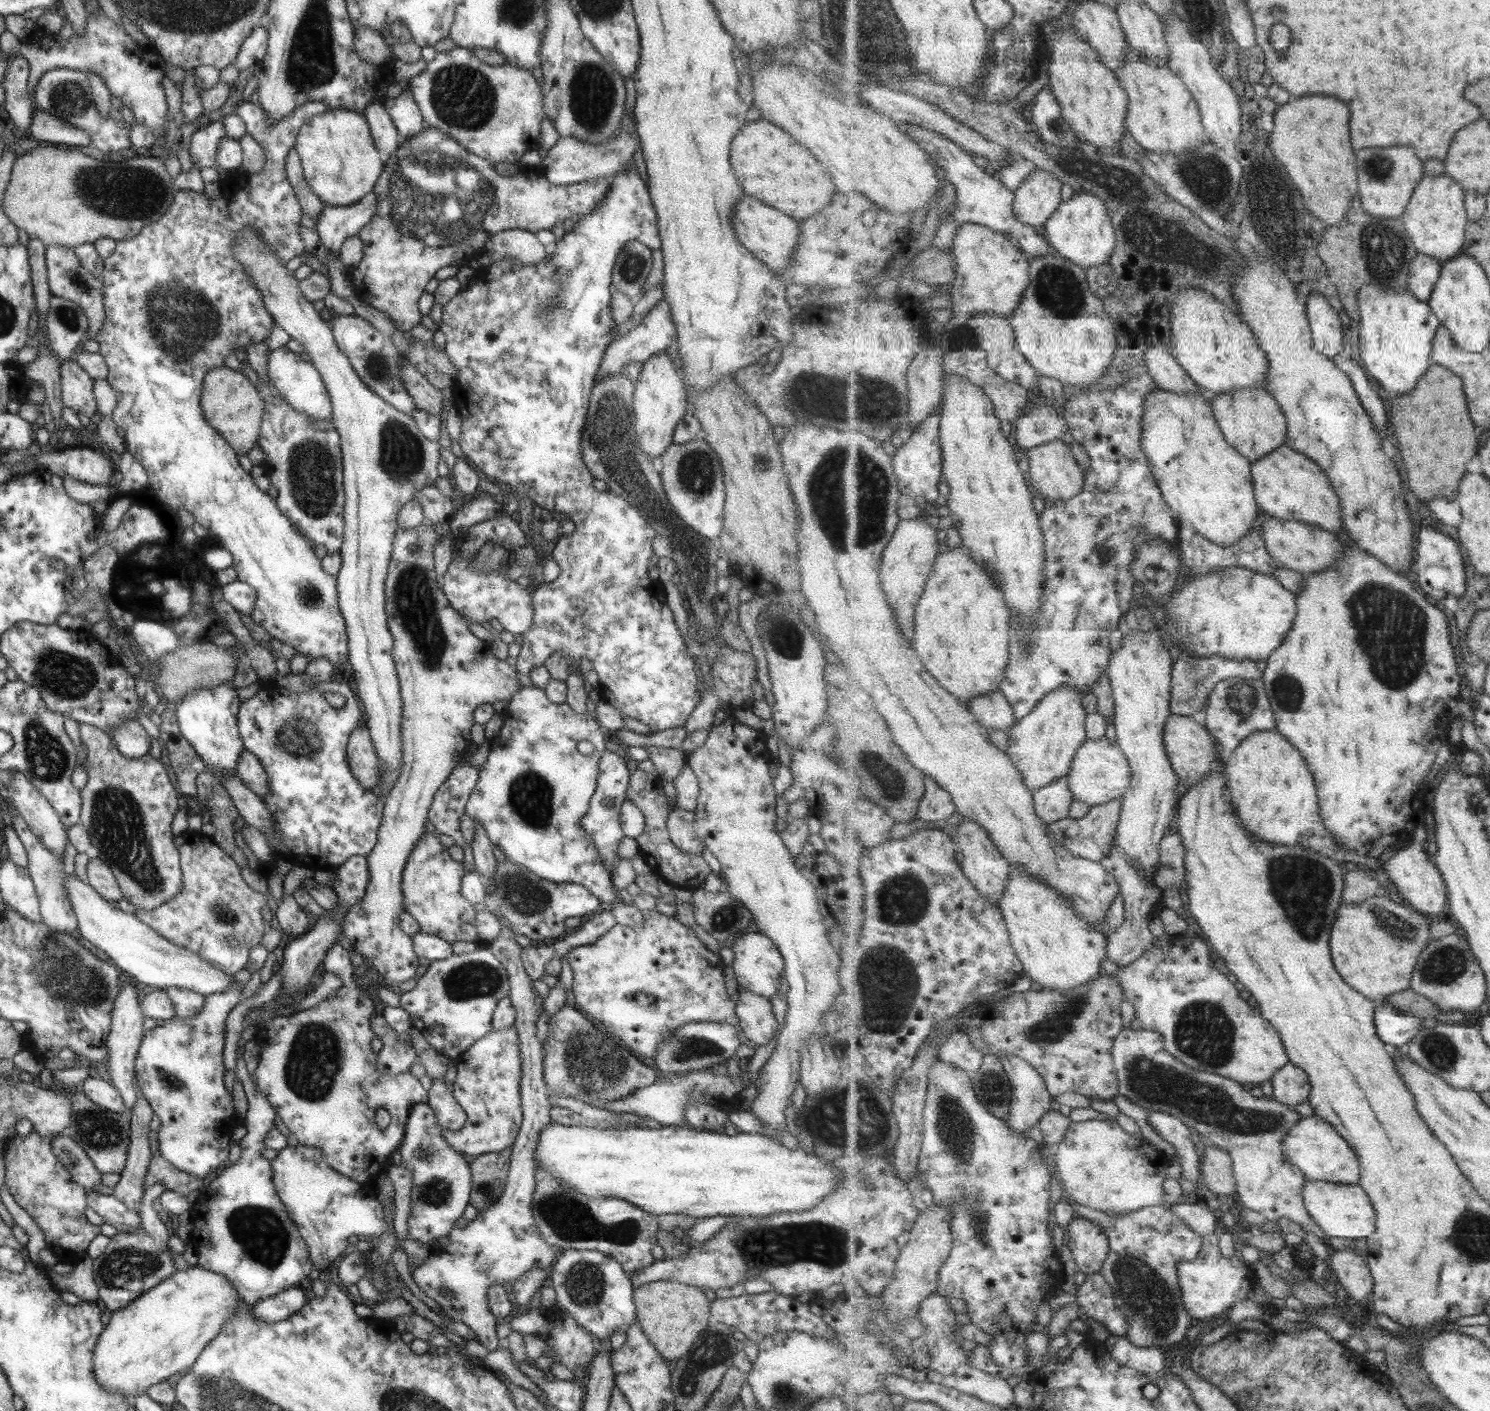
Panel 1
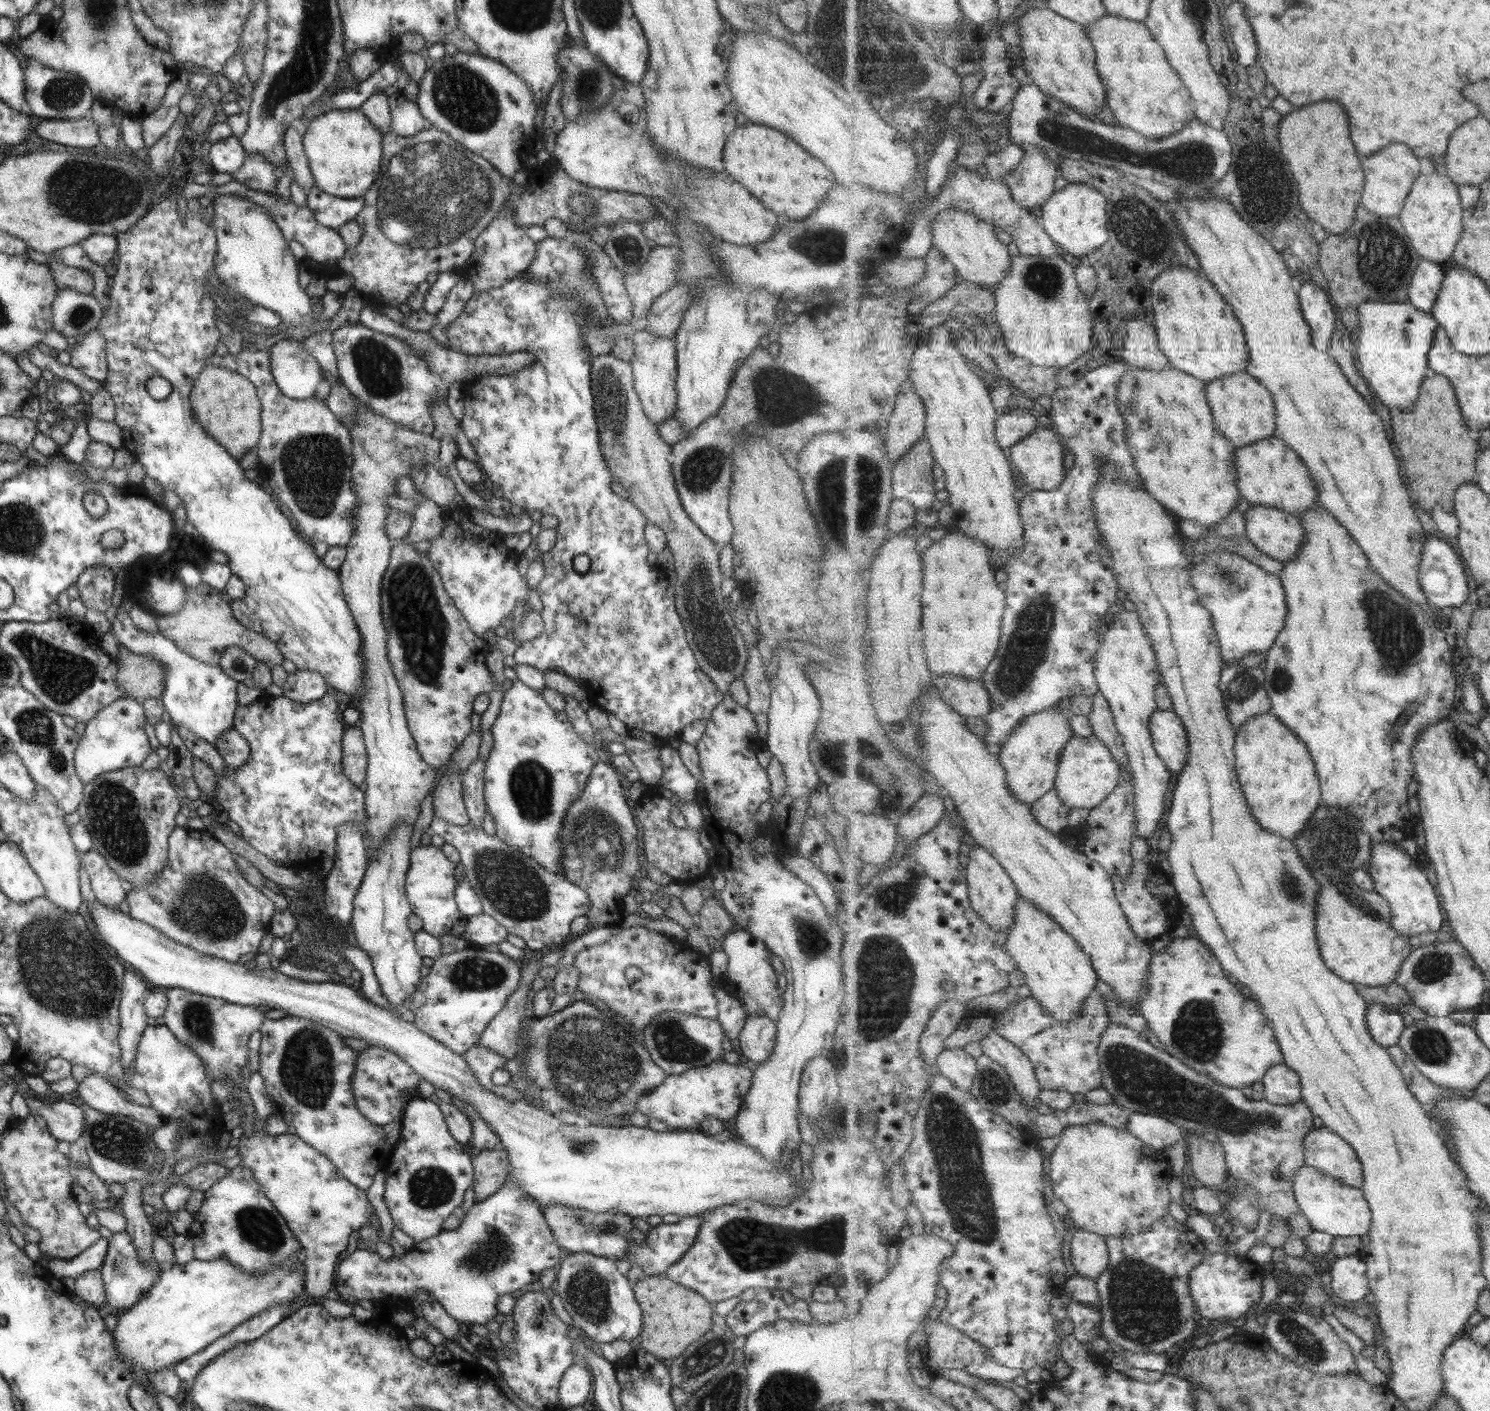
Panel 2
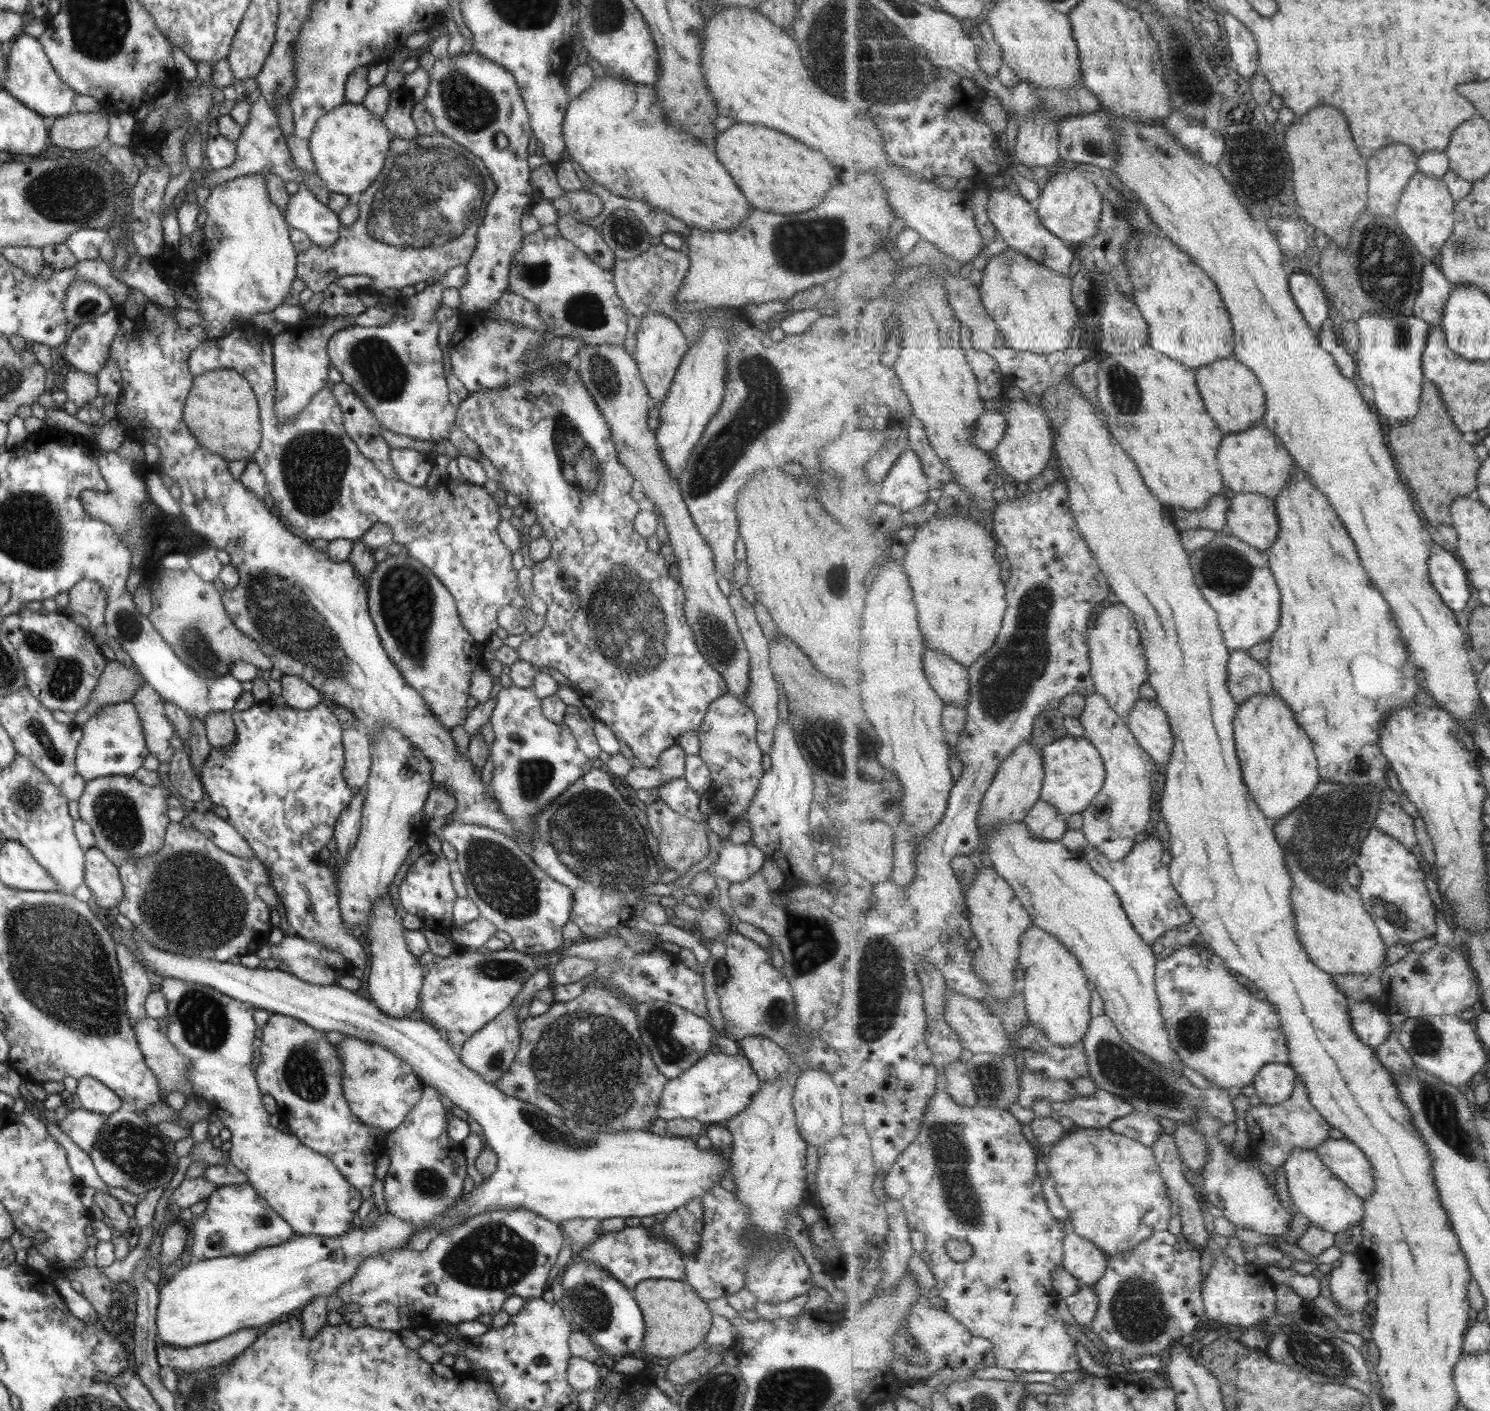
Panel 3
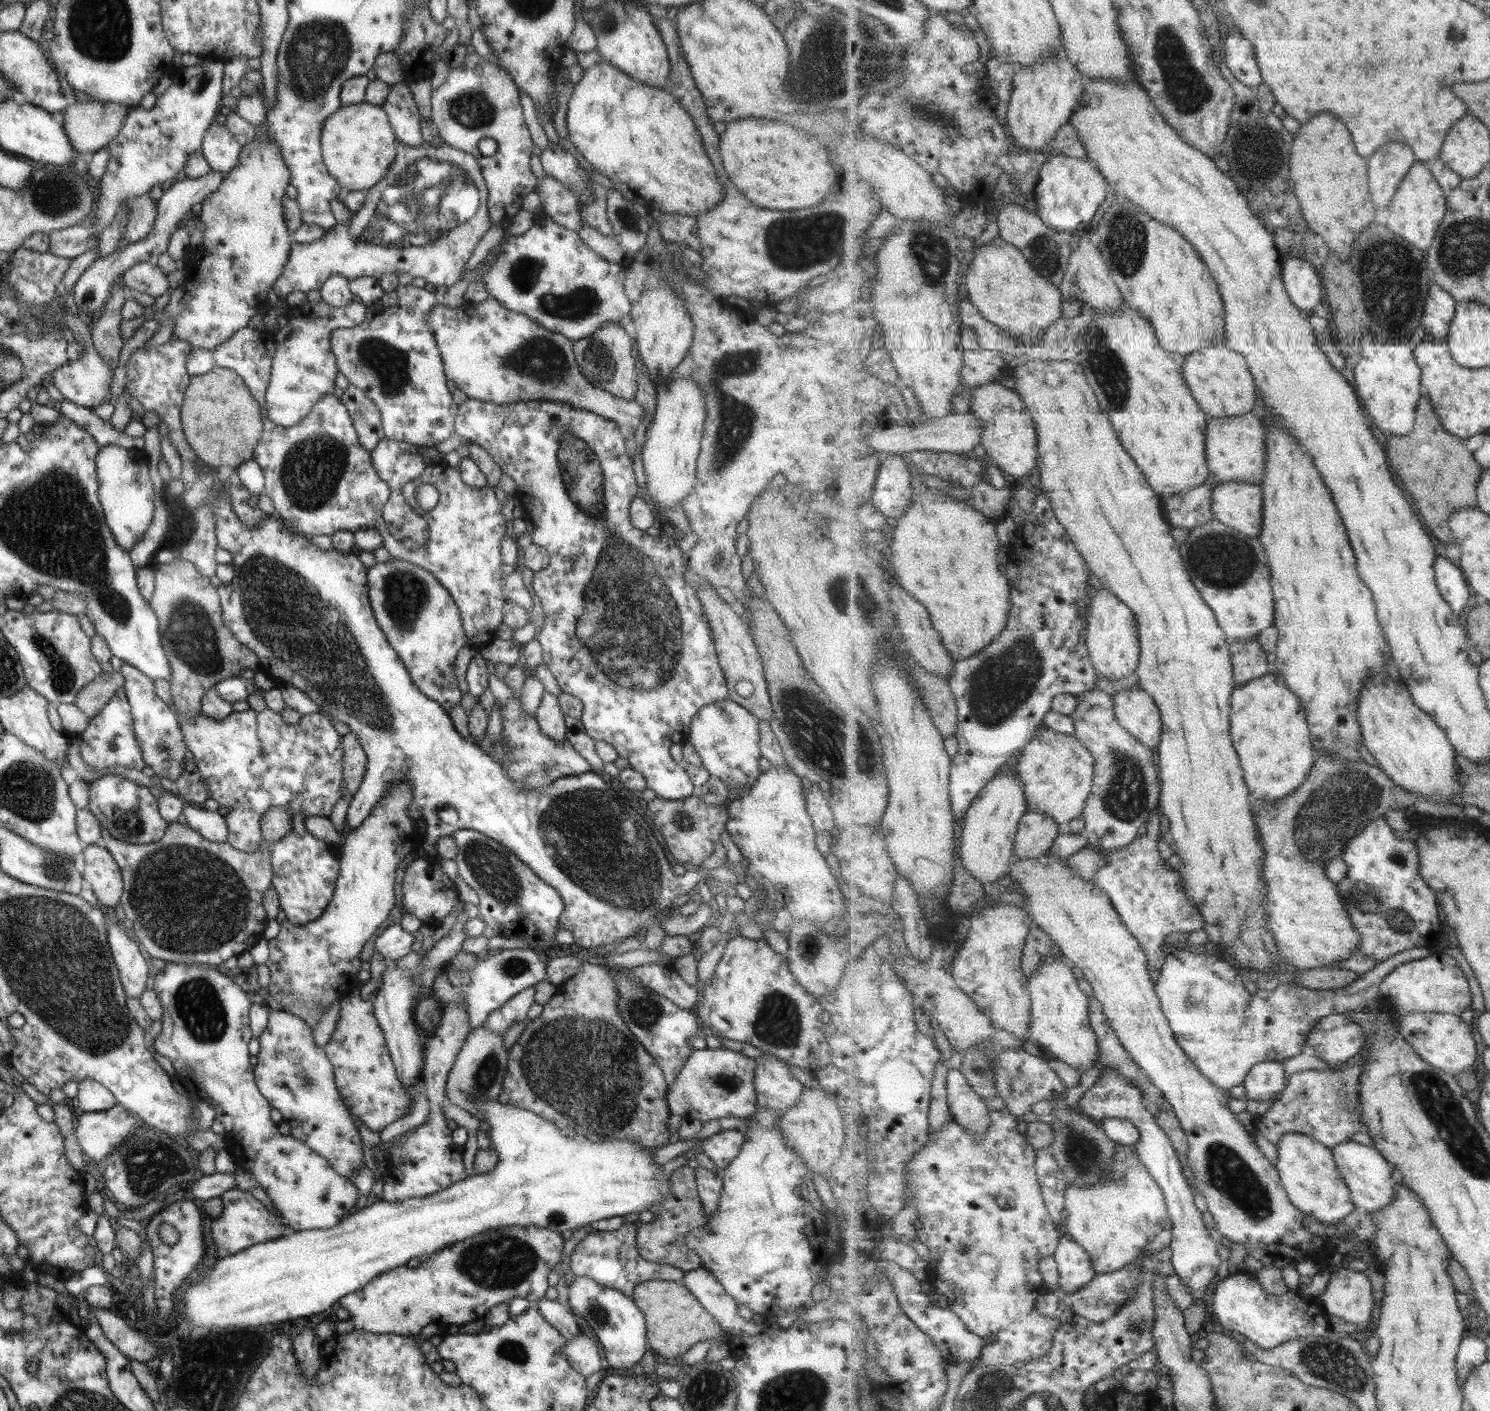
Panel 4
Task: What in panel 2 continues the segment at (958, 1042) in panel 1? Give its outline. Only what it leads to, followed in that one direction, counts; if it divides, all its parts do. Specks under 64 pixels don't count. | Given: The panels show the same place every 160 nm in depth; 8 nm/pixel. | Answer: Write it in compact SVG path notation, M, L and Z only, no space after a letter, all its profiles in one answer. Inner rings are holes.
M962 1048L945 1049L938 1058L938 1071L952 1080L961 1091L970 1092L977 1076L977 1058Z

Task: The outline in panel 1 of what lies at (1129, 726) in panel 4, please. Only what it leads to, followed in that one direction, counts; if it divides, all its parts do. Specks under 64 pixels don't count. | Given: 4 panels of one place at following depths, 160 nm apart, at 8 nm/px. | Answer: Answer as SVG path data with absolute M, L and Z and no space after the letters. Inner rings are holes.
M1171 713L1165 723L1164 741L1172 767L1176 770L1181 784L1191 788L1198 785L1205 777L1219 769L1225 769L1226 756L1219 743L1210 733L1201 718Z

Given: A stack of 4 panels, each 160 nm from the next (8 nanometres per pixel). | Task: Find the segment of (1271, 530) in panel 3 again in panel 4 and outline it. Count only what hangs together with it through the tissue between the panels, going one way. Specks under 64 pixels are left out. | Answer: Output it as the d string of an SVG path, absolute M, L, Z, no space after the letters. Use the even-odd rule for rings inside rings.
M1246 482L1216 483L1212 509L1216 518L1227 526L1259 538L1264 521L1263 487Z

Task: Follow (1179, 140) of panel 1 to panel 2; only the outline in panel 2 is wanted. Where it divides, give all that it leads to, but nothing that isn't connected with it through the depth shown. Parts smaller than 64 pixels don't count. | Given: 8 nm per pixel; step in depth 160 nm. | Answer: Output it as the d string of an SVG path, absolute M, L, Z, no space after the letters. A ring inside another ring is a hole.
M1105 13L1098 21L1091 23L1087 31L1096 50L1097 70L1107 87L1108 107L1118 124L1136 130L1147 138L1162 139L1182 131L1193 119L1197 119L1191 108L1192 92L1171 66L1164 46L1153 38L1145 23L1129 20L1118 14Z

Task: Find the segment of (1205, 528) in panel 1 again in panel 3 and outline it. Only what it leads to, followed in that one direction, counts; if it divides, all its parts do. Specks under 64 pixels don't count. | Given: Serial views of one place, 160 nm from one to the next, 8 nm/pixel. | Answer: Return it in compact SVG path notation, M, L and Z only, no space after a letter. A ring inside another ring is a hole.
M1151 346L1125 354L1109 353L1106 357L1101 354L1100 357L1103 360L1098 372L1102 414L1113 436L1137 464L1152 493L1169 508L1180 506L1192 511L1205 508L1213 495L1228 493L1218 457L1225 434L1201 397L1196 370Z

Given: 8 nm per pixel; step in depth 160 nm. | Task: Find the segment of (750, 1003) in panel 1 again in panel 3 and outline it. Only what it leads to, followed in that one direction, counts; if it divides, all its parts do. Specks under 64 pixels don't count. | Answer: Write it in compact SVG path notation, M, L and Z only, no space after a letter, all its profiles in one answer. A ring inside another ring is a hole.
M748 1036L736 1043L761 1084L780 1080L790 1067L787 1052L762 1036Z

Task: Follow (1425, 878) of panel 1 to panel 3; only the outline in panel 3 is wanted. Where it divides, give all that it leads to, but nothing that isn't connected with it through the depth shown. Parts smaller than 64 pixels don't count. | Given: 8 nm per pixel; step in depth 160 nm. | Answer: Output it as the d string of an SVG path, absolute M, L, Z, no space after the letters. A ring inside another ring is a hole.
M1374 827L1368 832L1355 863L1363 875L1358 891L1387 947L1399 942L1413 944L1437 934L1437 912L1425 884L1425 871L1420 857L1399 840Z

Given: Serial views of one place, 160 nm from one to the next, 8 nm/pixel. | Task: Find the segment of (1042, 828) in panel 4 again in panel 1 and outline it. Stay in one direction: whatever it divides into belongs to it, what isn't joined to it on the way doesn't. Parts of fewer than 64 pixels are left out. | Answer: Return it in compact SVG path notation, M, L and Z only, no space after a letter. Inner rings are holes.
M1064 776L1049 786L1033 791L1036 812L1043 822L1051 825L1069 817L1074 802L1069 785L1069 777Z

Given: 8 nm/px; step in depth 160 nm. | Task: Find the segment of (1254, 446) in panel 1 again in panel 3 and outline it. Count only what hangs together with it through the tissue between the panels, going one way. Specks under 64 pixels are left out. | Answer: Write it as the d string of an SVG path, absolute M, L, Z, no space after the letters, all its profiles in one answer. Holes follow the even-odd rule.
M1235 357L1225 358L1213 362L1211 366L1199 368L1196 370L1196 375L1197 387L1208 407L1209 414L1216 419L1225 435L1263 424L1268 409L1265 390L1260 383L1260 378L1244 363L1239 362Z

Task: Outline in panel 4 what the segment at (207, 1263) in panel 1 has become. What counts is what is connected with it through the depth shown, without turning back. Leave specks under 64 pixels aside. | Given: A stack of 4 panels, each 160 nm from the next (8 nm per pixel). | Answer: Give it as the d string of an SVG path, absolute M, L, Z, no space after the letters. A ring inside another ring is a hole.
M232 1188L226 1190L220 1196L220 1199L222 1200L221 1216L211 1219L211 1238L219 1259L241 1252L241 1250L247 1249L248 1246L278 1239L284 1235L283 1232L287 1234L289 1231L287 1225L285 1223L281 1224L276 1216L273 1216L262 1205L262 1202L259 1202L257 1198L253 1198L245 1191Z

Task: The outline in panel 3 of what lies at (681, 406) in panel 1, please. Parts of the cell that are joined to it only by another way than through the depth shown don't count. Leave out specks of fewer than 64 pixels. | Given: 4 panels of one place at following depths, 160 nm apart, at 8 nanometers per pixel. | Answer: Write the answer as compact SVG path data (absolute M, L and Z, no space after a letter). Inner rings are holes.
M645 311L638 320L635 353L633 353L632 359L649 398L653 403L661 404L661 401L665 400L665 394L671 386L670 382L687 351L689 342L686 341L673 319L666 317L661 312Z

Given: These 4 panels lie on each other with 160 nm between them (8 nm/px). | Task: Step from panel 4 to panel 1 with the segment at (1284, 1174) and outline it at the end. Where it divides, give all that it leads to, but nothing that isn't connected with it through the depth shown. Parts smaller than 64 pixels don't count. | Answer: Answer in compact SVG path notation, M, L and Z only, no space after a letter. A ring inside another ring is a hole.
M1308 1180L1304 1186L1304 1201L1309 1214L1313 1215L1327 1237L1367 1238L1376 1232L1377 1211L1360 1184Z

